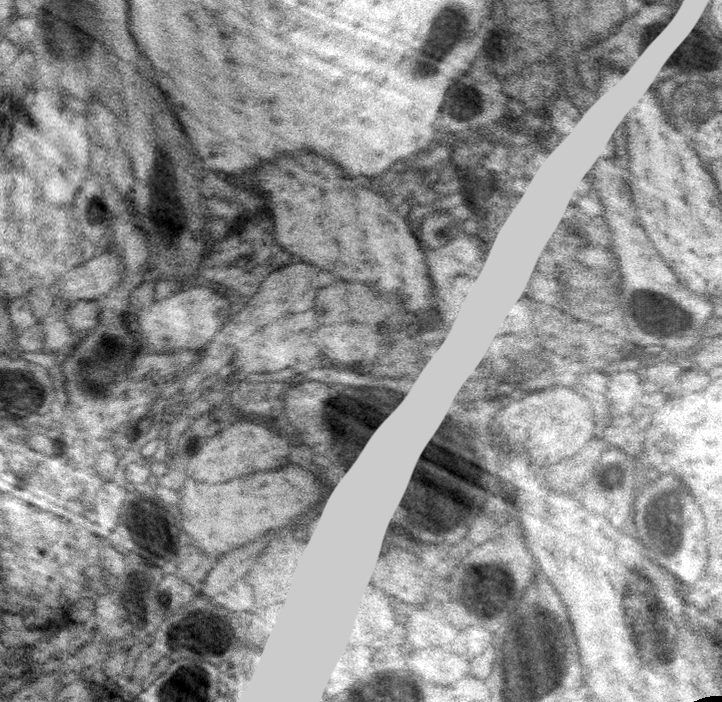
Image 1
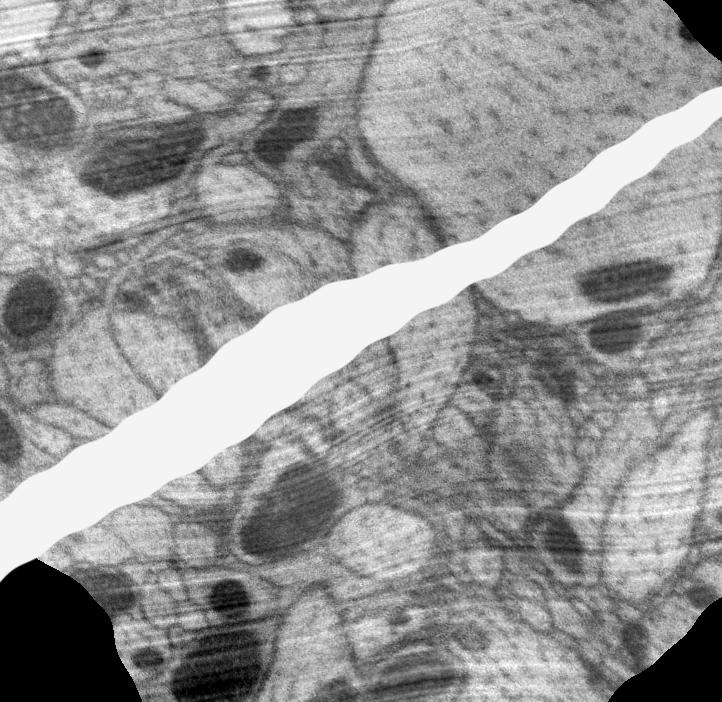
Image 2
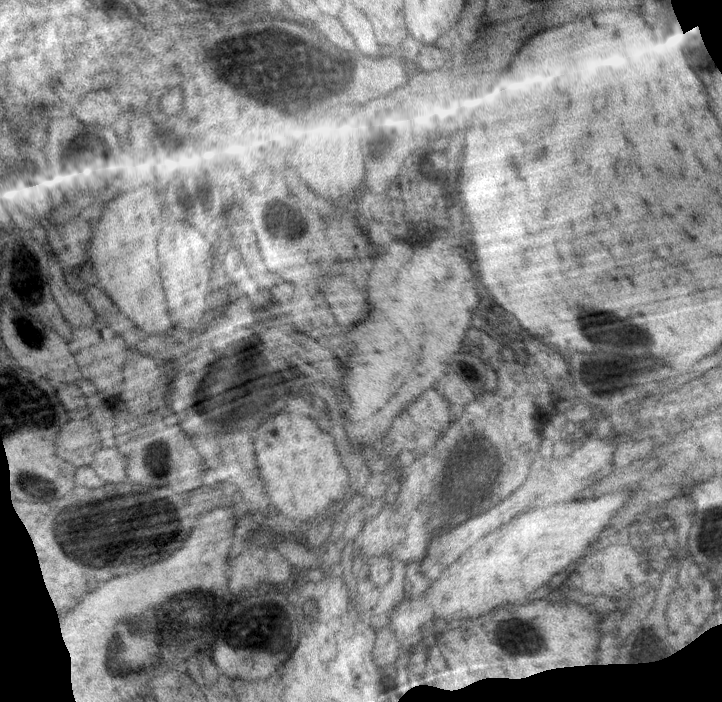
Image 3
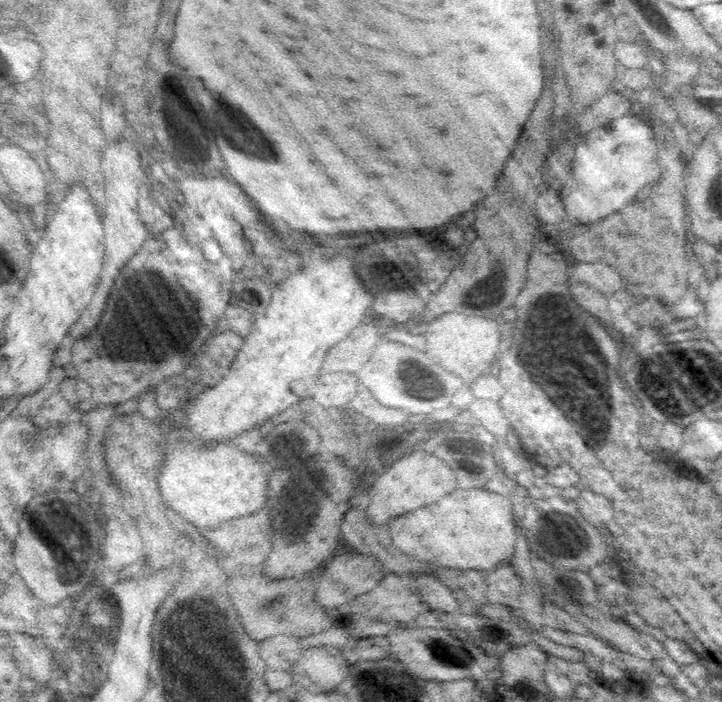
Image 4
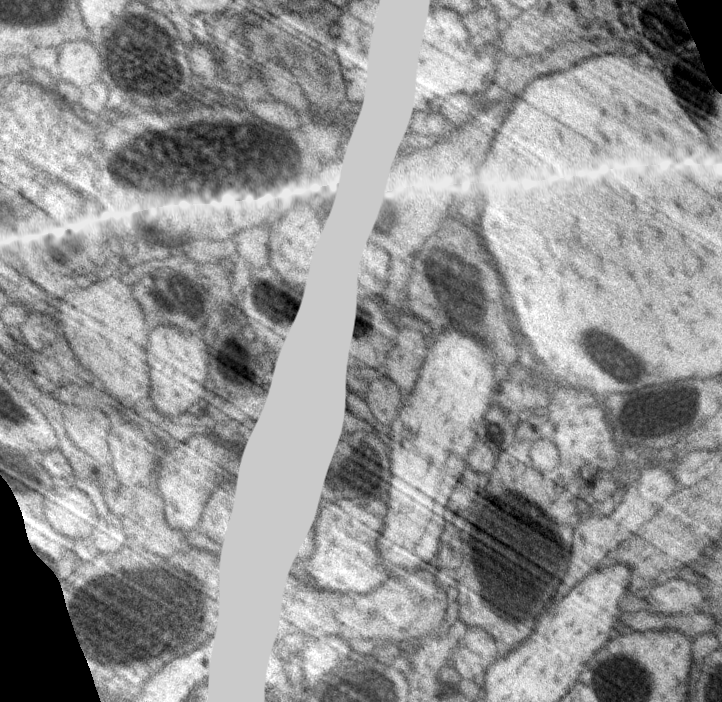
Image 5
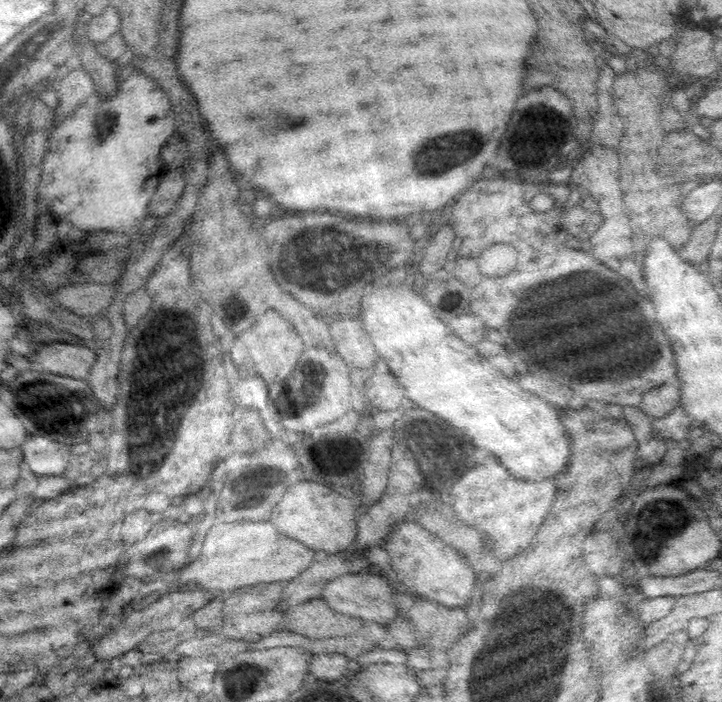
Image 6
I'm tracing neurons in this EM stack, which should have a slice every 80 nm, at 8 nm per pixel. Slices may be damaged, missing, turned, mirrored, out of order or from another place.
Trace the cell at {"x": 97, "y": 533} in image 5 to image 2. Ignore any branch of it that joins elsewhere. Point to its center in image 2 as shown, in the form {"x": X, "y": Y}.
{"x": 190, "y": 616}

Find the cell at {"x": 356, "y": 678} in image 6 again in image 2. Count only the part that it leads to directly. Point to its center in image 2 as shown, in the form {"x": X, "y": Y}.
{"x": 157, "y": 606}

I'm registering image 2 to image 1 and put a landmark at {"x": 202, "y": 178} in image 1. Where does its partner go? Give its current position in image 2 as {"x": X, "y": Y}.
{"x": 350, "y": 129}

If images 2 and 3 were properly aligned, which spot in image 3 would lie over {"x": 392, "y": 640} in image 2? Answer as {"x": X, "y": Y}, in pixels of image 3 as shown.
{"x": 262, "y": 586}

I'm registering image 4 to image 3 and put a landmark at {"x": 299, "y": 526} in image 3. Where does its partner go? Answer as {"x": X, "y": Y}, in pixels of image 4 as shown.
{"x": 145, "y": 481}

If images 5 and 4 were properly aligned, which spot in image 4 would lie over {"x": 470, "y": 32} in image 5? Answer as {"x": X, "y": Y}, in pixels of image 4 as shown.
{"x": 615, "y": 114}

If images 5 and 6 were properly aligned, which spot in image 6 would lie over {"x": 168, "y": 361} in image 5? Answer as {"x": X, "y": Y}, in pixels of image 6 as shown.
{"x": 299, "y": 516}

